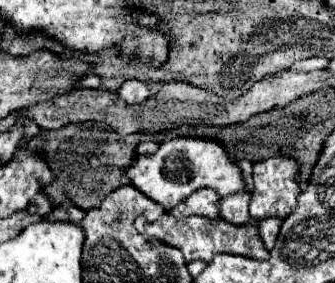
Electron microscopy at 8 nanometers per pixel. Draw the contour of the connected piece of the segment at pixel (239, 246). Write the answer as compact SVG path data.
M143 215L135 219L137 231L145 237L161 239L163 243L171 243L173 247L179 247L187 259L187 263L195 259L211 261L219 253L233 253L233 255L245 255L253 259L269 259L269 251L263 245L263 239L259 235L259 221L251 221L247 225L233 225L225 219L207 219L201 215L189 215L185 219L173 219L171 215L161 215L157 221L147 221Z

